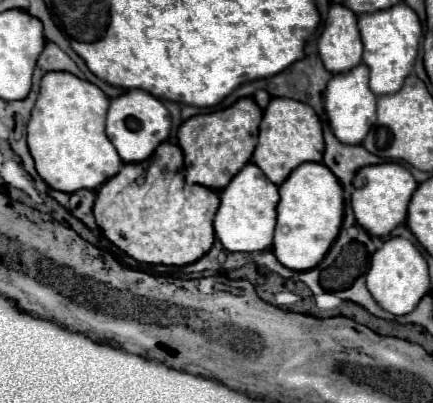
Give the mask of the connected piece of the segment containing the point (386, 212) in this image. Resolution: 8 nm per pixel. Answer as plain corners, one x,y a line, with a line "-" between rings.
399,163
367,165
353,179
351,207
355,213
355,221
373,237
389,235
397,225
405,223
407,205
409,205
415,189
417,189
417,181
403,165
399,165

